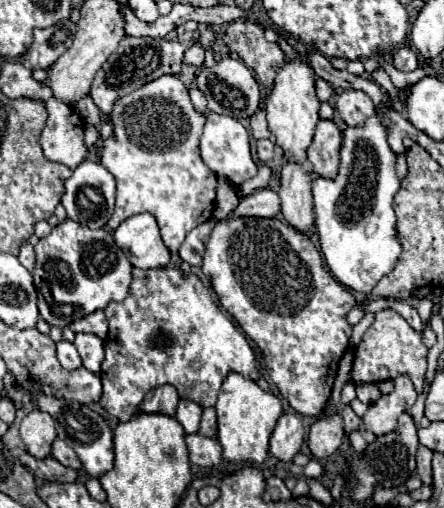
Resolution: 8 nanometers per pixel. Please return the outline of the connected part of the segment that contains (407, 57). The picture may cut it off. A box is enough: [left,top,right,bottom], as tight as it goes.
[394,48,418,72]

